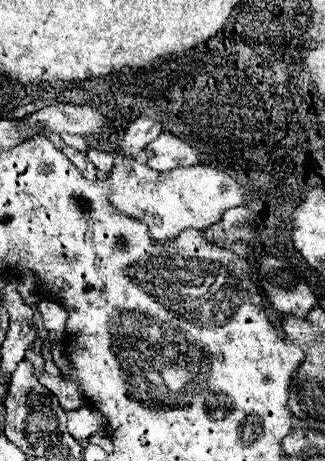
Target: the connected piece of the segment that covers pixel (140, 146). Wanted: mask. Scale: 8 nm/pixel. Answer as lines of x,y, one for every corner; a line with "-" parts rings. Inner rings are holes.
141,115
127,127
127,133
119,143
121,151
129,157
137,157
147,147
147,143
151,143
159,133
161,133
161,121
149,115

